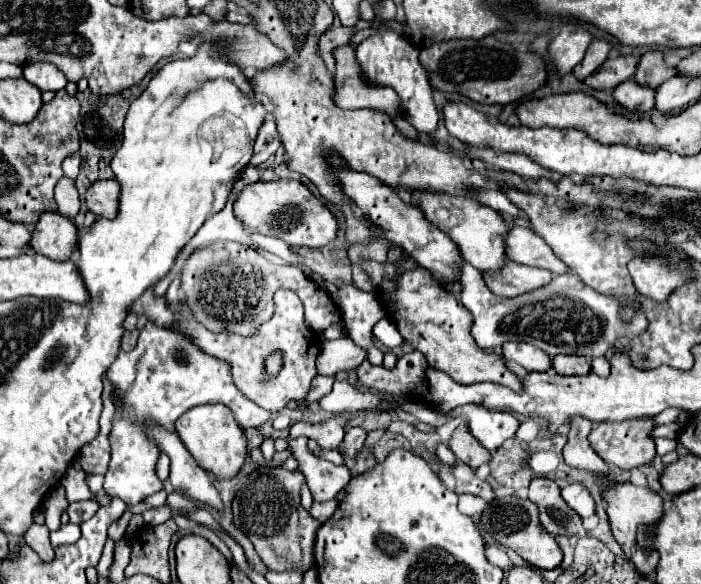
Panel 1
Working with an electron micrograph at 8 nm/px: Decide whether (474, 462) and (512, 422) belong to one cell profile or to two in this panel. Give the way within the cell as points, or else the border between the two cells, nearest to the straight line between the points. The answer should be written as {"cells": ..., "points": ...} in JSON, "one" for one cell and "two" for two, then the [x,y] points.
{"cells":"two","points":[[462,421],[468,426],[469,434],[472,434],[473,438],[476,438],[477,442],[480,442],[481,446],[485,447],[485,450],[492,453]]}

